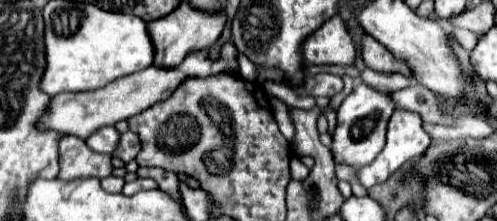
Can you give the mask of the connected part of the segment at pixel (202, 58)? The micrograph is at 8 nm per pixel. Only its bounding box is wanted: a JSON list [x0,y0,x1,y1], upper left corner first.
[41,41,239,137]

